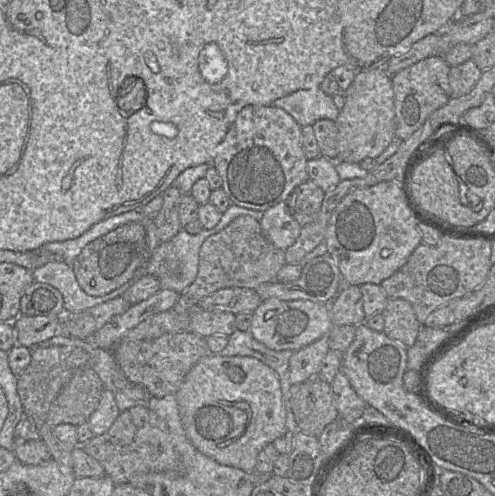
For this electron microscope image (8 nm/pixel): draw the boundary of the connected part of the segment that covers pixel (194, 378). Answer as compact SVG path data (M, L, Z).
M209 353L186 374L175 396L180 421L190 443L217 463L247 473L255 472L257 457L263 448L287 430L279 377L272 368L257 358Z

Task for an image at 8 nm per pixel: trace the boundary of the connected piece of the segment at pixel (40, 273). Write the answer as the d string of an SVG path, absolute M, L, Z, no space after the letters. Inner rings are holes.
M63 260L48 262L34 269L32 275L34 281L50 284L61 292L64 301L64 314L78 314L93 306L114 299L122 295L127 290L127 286L130 285L131 287L135 283L135 279L131 279L104 296L91 296L80 287L72 266Z

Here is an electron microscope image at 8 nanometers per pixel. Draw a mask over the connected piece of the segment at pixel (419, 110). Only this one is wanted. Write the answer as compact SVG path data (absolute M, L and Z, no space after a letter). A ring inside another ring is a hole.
M443 55L427 57L392 76L395 107L395 139L404 141L418 130L426 119L451 99L450 66Z

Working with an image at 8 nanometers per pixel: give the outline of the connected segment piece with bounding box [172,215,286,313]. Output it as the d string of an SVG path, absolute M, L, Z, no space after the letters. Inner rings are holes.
M247 215L238 216L203 242L197 276L180 294L172 309L178 313L192 311L197 308L200 299L224 288L256 289L261 283L275 281L278 271L285 264L285 250L277 248L265 237L260 222Z

